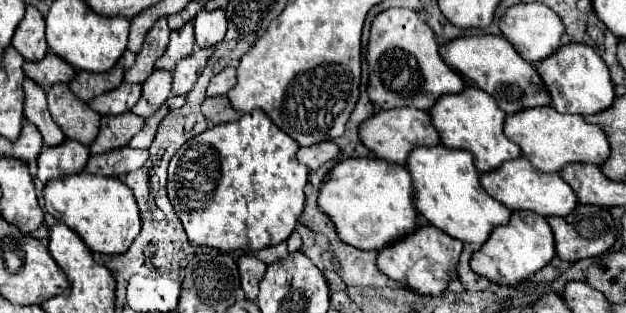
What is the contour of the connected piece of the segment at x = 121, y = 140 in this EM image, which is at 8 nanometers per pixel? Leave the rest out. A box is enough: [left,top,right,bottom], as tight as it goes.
[89,112,145,154]

